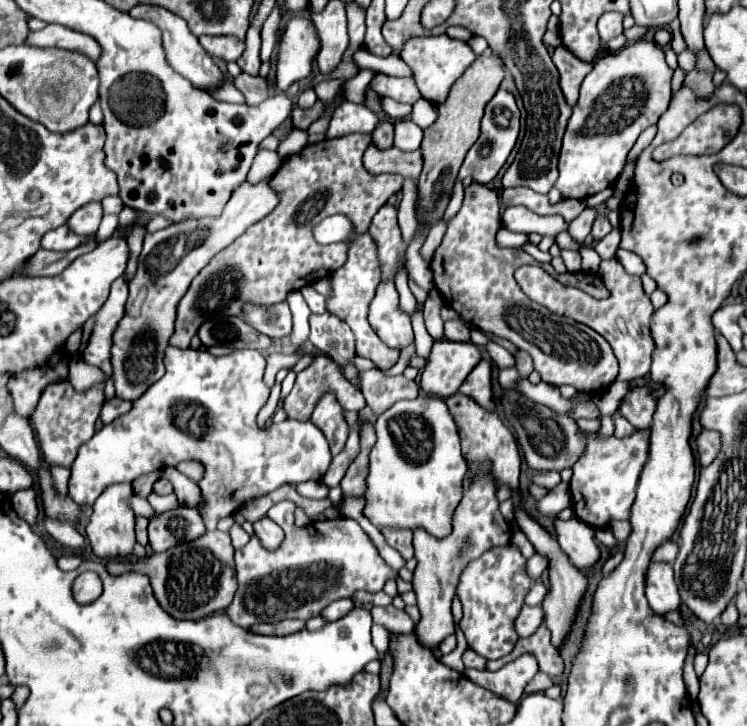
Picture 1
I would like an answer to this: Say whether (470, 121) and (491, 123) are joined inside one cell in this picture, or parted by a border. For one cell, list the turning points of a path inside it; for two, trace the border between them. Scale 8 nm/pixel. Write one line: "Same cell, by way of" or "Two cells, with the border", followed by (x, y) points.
Two cells, with the border (456, 180), (468, 150), (480, 137), (481, 121), (486, 104), (490, 102), (500, 88)

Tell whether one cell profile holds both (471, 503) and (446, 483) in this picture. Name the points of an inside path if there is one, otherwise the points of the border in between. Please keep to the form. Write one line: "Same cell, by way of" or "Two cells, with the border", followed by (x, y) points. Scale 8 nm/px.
Two cells, with the border (448, 535), (452, 531), (451, 521), (453, 518), (454, 510), (458, 507), (458, 504), (461, 502), (461, 499), (463, 498), (463, 493)

